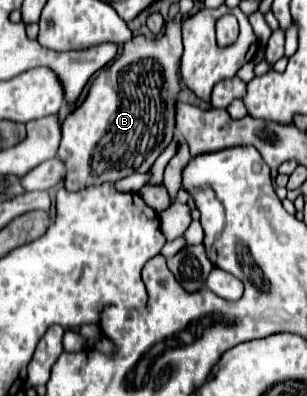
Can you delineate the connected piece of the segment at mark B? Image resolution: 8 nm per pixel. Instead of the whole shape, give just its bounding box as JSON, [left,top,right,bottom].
[57,17,183,191]

